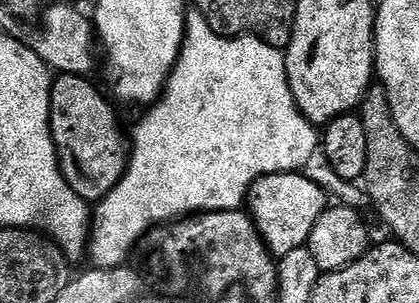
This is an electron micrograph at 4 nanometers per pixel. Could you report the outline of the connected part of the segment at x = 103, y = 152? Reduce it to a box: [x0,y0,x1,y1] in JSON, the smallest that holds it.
[50,74,130,205]

